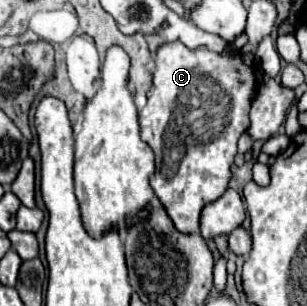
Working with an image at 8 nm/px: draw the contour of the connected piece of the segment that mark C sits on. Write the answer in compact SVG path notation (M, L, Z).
M179 40L175 42L163 42L157 52L155 52L155 70L153 70L153 92L149 96L149 102L147 106L139 112L139 124L141 124L141 138L151 146L151 150L155 152L155 174L153 174L153 180L151 180L151 186L155 190L155 194L159 196L161 204L165 206L169 218L173 220L175 228L179 232L199 232L199 218L201 218L201 210L205 204L217 200L229 186L229 180L231 180L231 164L233 164L233 158L237 154L237 140L239 136L249 128L249 108L251 108L251 100L255 96L255 90L257 90L257 84L259 84L259 76L257 76L257 70L249 64L245 64L241 60L241 54L217 54L217 52L211 52L207 50L205 46L199 46L197 50L189 50L185 44L181 44Z

